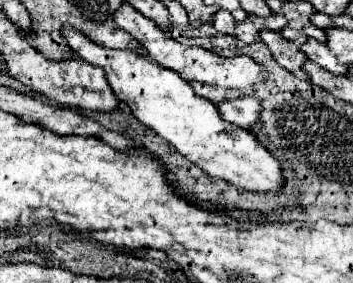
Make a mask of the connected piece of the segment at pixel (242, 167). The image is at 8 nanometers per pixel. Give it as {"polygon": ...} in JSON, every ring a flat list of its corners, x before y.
{"polygon":[[69,25,63,27,63,39,75,55,91,65,99,65,105,71,115,97,125,103,143,125,167,139,183,157,193,161,205,173,247,191,279,191,283,185,283,173,277,159,249,131,223,121,217,107,211,101,197,97,191,85,175,71,157,65,141,53,129,49,115,51,97,45]]}

